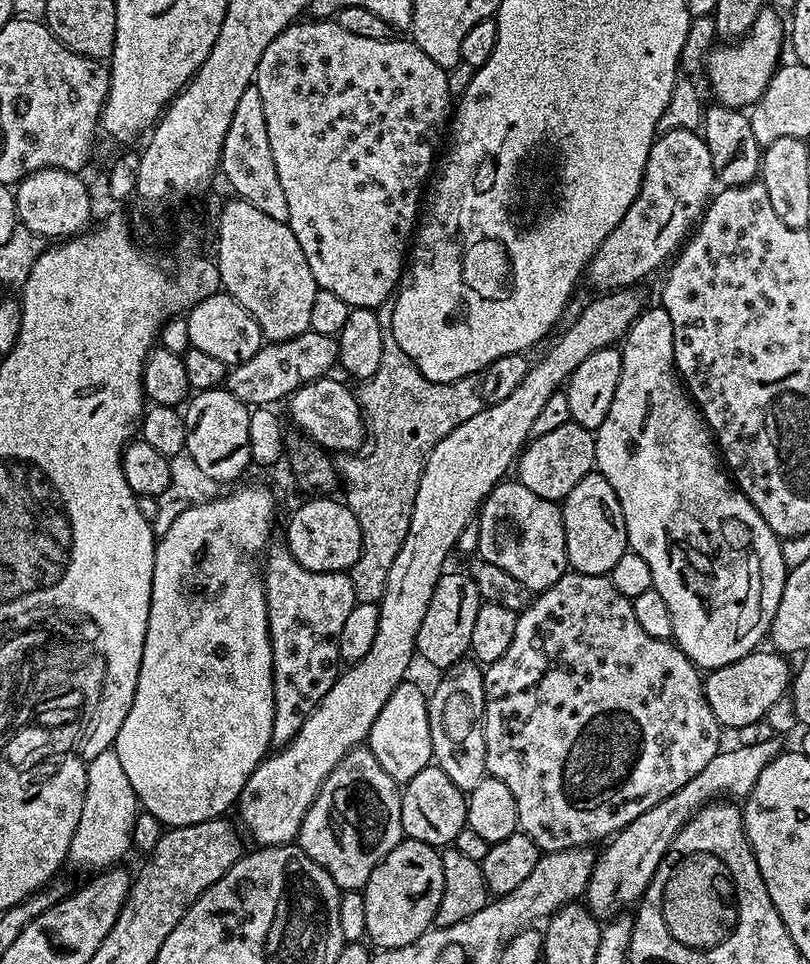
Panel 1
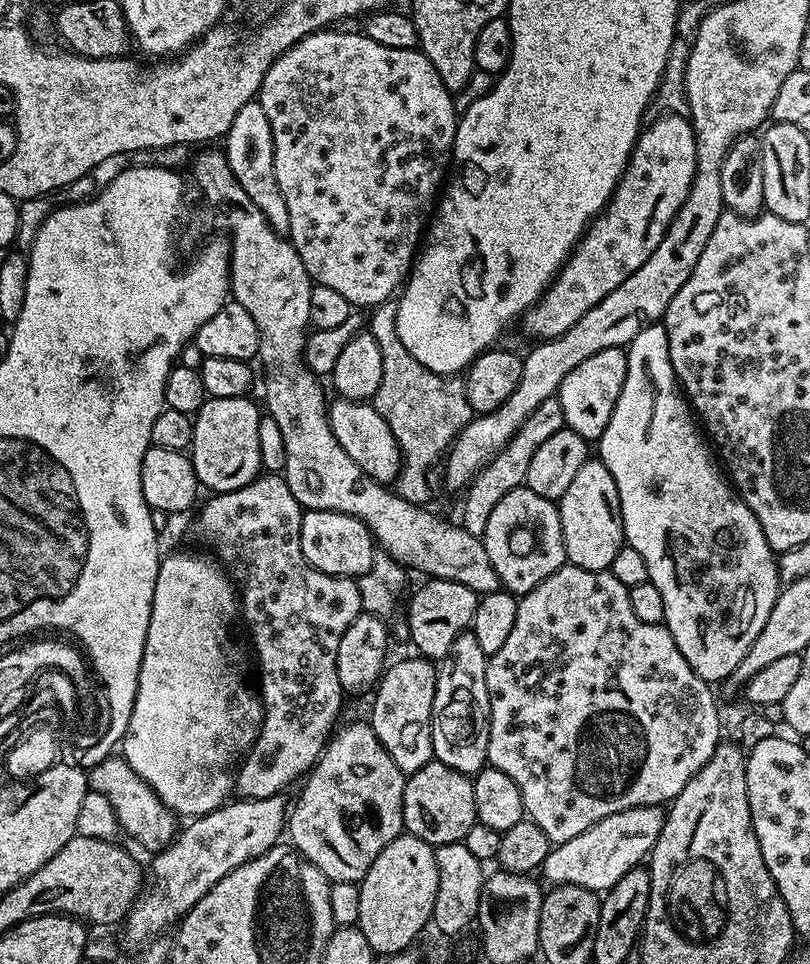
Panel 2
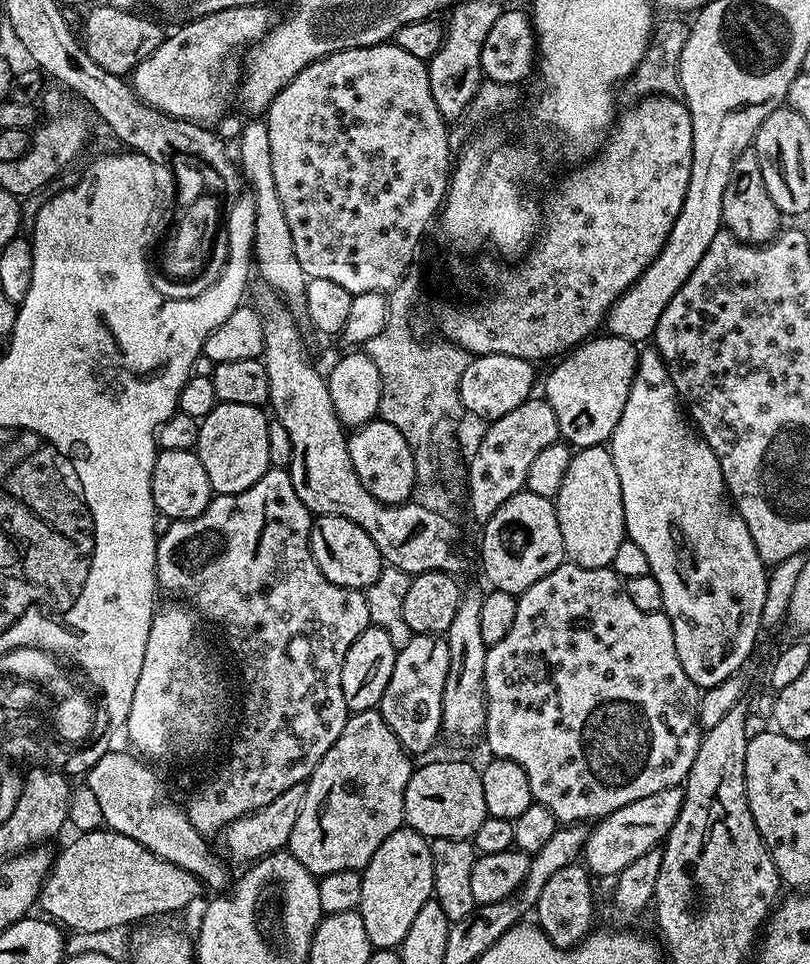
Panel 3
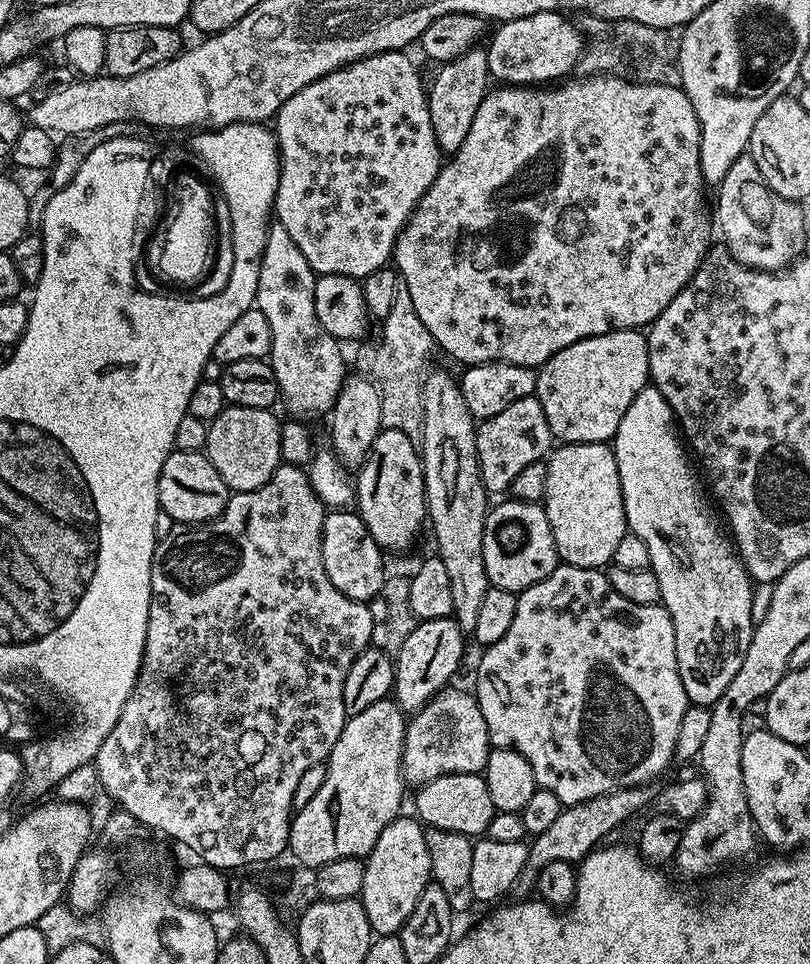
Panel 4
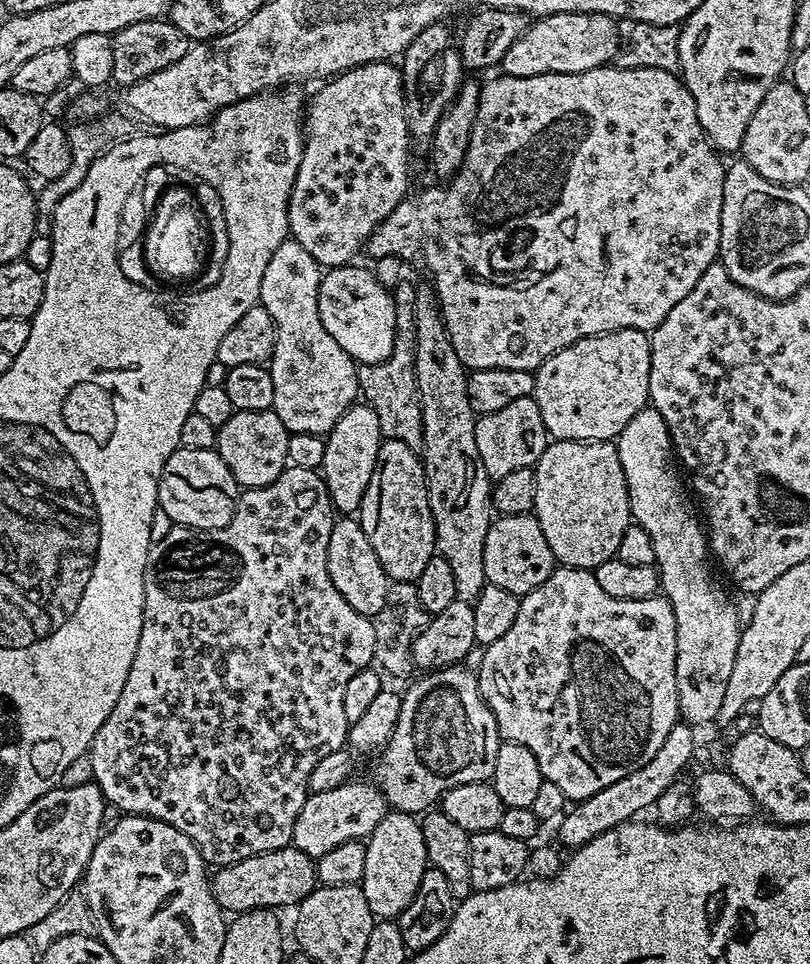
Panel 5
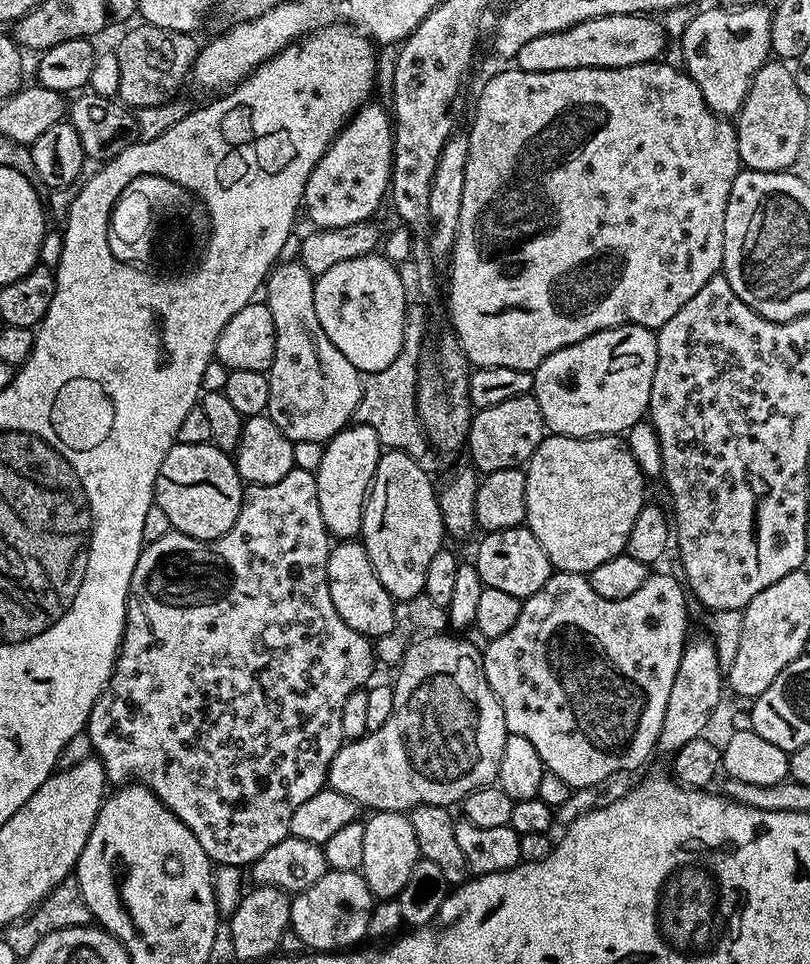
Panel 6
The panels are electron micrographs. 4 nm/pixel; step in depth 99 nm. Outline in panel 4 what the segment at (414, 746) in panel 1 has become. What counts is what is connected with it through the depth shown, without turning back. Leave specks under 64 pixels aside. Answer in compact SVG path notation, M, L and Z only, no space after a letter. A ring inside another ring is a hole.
M452 616L422 620L416 629L402 642L402 650L395 653L394 699L405 713L415 714L438 692L449 687L452 675L460 668L464 660L464 640L466 634L460 629L460 623Z

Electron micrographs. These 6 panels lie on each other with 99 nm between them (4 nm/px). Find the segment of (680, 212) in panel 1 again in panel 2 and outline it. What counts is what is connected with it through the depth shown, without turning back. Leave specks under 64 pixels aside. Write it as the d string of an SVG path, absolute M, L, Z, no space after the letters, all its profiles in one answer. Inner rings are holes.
M658 115L641 131L632 159L603 212L588 225L555 280L522 317L524 332L537 341L558 338L610 290L618 290L662 242L670 222L690 194L696 173L696 132L687 116Z

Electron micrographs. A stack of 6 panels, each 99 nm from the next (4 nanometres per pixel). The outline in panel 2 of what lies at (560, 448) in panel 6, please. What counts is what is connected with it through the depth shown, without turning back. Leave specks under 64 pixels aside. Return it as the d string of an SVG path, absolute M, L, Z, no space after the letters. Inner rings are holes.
M590 458L578 469L578 474L574 474L566 494L562 494L558 501L558 507L567 563L595 572L611 569L614 554L618 554L618 550L625 547L626 541L618 486L614 486L610 470L606 470L599 458Z

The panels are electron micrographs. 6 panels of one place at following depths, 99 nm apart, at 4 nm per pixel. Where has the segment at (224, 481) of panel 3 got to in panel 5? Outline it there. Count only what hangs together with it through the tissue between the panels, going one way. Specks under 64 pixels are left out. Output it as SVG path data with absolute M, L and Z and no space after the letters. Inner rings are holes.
M271 408L233 411L230 422L217 431L214 451L230 466L230 474L234 474L241 489L261 488L284 473L288 464L289 435L286 426L282 426L282 418Z

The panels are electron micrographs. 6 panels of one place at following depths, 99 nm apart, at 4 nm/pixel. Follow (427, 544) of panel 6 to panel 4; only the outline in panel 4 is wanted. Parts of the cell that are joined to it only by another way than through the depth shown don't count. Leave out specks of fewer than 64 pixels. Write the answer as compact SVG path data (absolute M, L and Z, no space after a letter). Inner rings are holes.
M384 428L374 438L368 457L354 476L355 507L365 526L382 550L400 552L416 540L420 527L425 527L428 505L424 502L424 465L413 437L402 430Z

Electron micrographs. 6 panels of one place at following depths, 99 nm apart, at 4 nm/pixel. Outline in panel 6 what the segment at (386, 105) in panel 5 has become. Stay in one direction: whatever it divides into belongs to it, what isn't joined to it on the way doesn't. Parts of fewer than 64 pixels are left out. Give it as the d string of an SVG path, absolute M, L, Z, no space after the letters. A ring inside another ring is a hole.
M365 102L356 109L306 182L302 212L316 228L341 228L371 221L389 195L394 120L385 105L384 109L372 103Z

